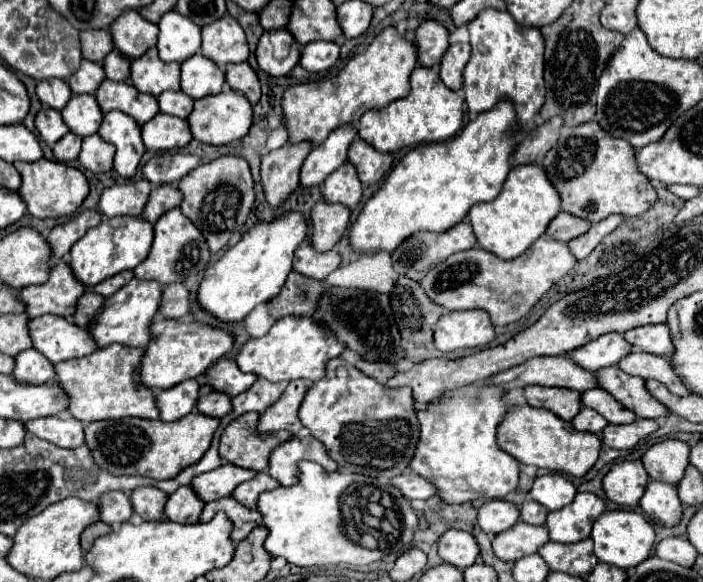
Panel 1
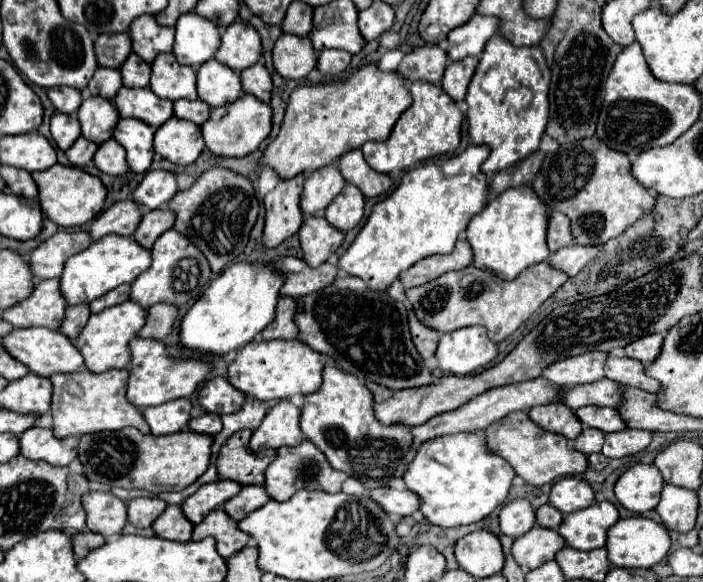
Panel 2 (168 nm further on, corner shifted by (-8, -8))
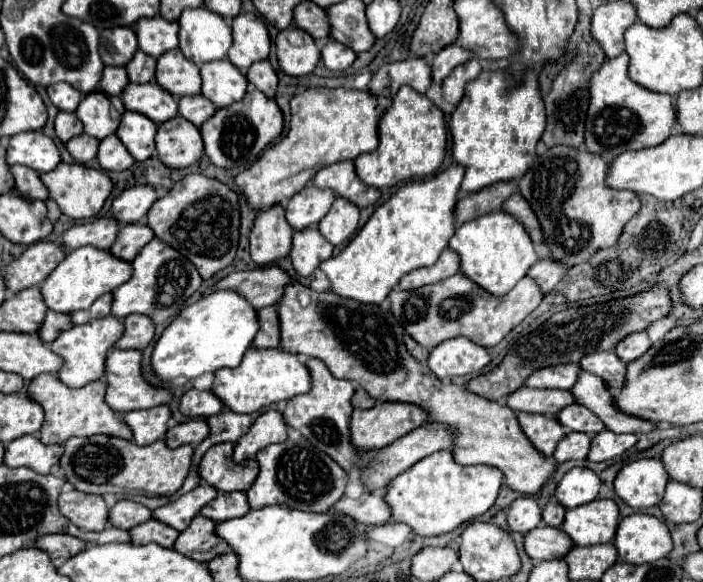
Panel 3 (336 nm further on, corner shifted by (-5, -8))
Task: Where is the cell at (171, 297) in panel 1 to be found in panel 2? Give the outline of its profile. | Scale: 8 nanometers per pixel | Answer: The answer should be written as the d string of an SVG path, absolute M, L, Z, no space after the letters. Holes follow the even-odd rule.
M160 303L160 305L148 307L146 313L148 313L148 315L146 315L146 325L138 331L138 337L162 341L162 339L172 331L172 325L174 325L174 321L176 321L178 309L176 309L174 305Z

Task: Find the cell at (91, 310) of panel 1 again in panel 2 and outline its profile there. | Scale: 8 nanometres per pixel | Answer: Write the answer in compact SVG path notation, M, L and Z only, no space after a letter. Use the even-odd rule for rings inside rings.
M74 305L74 307L68 307L66 313L64 313L64 321L62 321L62 325L60 325L60 333L64 333L70 341L74 341L76 335L84 329L88 317L90 317L88 305Z

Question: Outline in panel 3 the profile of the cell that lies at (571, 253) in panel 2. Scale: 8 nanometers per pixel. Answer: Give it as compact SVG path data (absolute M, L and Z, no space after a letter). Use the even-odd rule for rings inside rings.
M547 257L547 259L537 261L537 263L529 269L527 275L539 281L543 293L549 293L549 291L567 275L567 271L569 271L569 267L565 267L563 263L559 263L559 261L555 261L555 259L549 259L549 257Z

